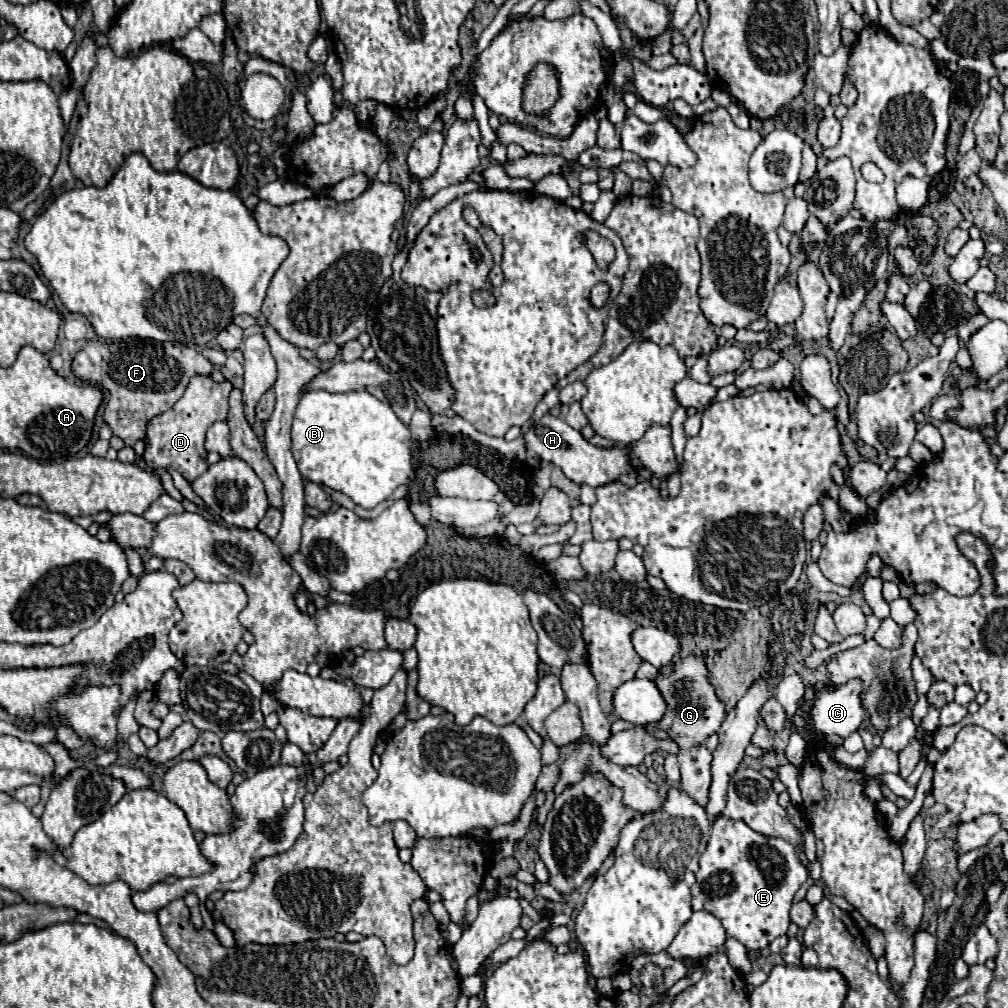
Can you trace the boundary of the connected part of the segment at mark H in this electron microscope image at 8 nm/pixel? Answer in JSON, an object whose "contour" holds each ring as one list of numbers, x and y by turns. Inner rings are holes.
{"contour":[[544,414,540,420,532,424,524,432,524,446,528,452,534,452,542,462,552,462,554,466,562,468,564,476,574,480,576,484,588,484,592,488,598,488,602,484,608,484,612,480,618,480,624,472,634,470,628,464,628,452,626,448,598,448,592,446,588,440,582,438,578,430,568,426,564,420,552,414]]}

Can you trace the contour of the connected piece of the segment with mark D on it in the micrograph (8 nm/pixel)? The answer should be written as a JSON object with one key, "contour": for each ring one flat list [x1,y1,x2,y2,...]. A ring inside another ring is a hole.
{"contour":[[194,376,184,392,184,396,164,414,158,414,148,422,146,432,146,450,144,462,148,468,174,468,182,476,188,470,208,468,206,450,204,450,204,434,214,422,228,420,228,396,232,392,232,384,228,380,214,382,210,376]]}

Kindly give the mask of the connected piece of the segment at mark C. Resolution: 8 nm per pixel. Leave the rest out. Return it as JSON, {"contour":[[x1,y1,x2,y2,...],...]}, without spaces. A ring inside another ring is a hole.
{"contour":[[860,678,848,680,834,692,820,692,810,708,810,724,820,734,850,736,868,718,862,704,864,682]]}

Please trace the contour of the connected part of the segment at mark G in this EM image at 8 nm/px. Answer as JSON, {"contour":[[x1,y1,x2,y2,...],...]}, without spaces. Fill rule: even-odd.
{"contour":[[690,654,676,658,668,666,660,668,660,676,654,680,666,702,666,714,658,722,658,728,666,732,678,744,678,762,682,770,682,790,692,796,698,804,708,804,708,786,712,784,712,752,706,748,706,738,718,734,724,718,726,706,720,702,716,688,708,678,708,666,704,654]]}

